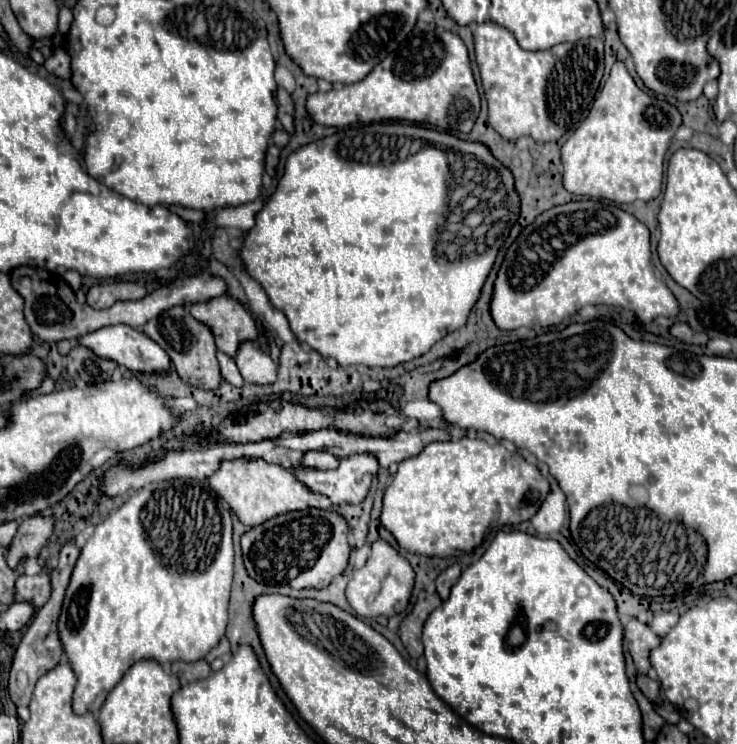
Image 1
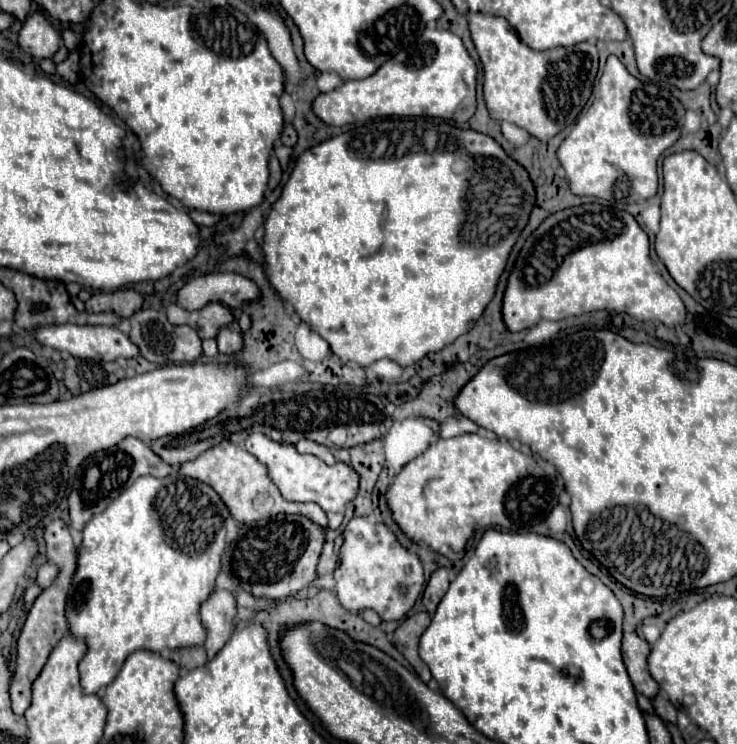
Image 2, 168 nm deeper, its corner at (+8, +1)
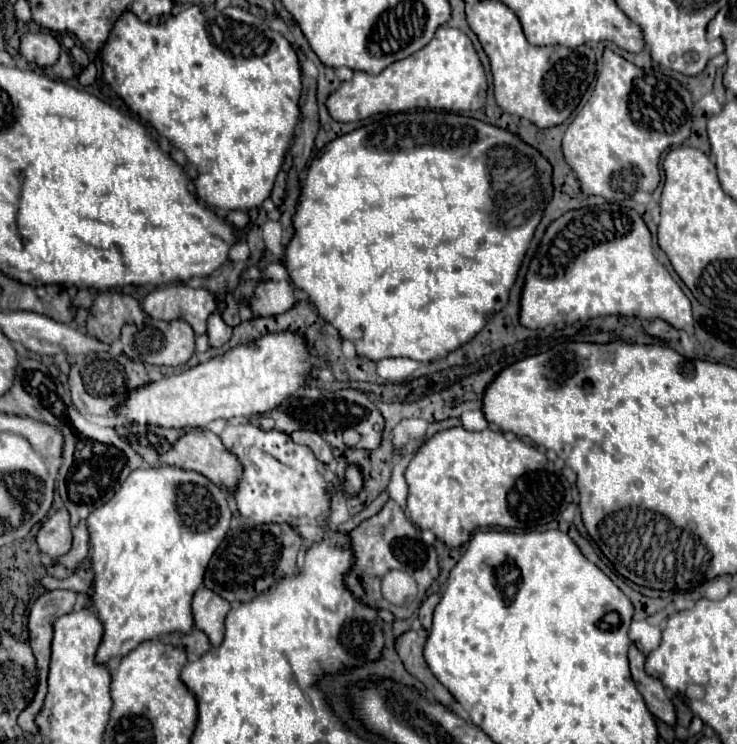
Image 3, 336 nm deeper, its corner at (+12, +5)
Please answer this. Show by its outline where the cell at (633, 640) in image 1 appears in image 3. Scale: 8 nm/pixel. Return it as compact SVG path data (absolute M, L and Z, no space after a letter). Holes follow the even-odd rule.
M630 643L628 659L630 659L632 679L634 679L634 683L636 683L636 689L642 693L642 697L644 697L644 701L646 701L646 705L648 705L648 711L650 711L652 715L656 715L658 719L666 721L668 725L674 725L674 721L676 721L674 705L672 705L672 701L666 697L664 685L662 685L658 679L646 675L646 671L644 671L644 661L646 661L646 657L644 657L644 653L642 653L634 643Z

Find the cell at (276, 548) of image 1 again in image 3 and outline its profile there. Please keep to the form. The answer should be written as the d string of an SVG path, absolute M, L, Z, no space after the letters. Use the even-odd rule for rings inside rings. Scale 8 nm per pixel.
M244 521L236 529L230 529L216 553L216 563L208 565L204 585L228 599L232 605L248 603L260 593L266 593L284 577L292 577L298 571L298 553L302 551L302 537L292 525L266 523L258 525Z

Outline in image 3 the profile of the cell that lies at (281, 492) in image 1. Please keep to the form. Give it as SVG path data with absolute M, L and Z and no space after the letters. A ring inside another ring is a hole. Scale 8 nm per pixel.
M188 429L184 437L180 437L180 441L176 441L176 445L164 453L158 461L160 465L170 465L170 467L180 467L180 469L186 469L186 471L196 471L196 473L202 473L204 477L208 477L214 485L218 485L220 489L224 489L230 497L234 495L236 491L236 485L242 477L242 465L238 461L238 457L234 453L230 453L224 443L220 441L218 435L214 435L212 431L208 429Z

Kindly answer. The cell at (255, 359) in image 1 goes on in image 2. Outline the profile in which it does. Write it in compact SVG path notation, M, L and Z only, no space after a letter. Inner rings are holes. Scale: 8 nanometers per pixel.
M232 327L220 329L220 333L216 335L216 341L218 341L218 351L226 353L226 355L234 355L242 349L242 335L240 335L240 331L236 331Z

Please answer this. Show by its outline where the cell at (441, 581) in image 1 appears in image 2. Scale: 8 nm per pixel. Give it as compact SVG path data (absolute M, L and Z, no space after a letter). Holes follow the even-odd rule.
M438 569L436 573L432 573L432 577L426 585L426 591L424 591L424 599L422 599L422 603L430 615L434 615L438 603L442 601L442 597L448 591L448 585L450 585L450 579L448 579L446 569Z

